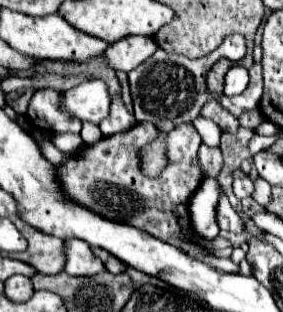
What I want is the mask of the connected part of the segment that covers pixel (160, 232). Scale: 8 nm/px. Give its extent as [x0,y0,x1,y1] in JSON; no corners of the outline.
[57,122,215,254]

